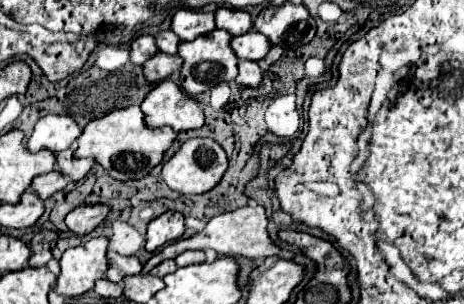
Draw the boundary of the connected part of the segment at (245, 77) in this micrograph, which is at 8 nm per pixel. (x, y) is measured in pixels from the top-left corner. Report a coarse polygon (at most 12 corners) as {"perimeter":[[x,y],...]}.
{"perimeter":[[239,61],[235,79],[241,87],[257,87],[263,71],[255,61]]}

